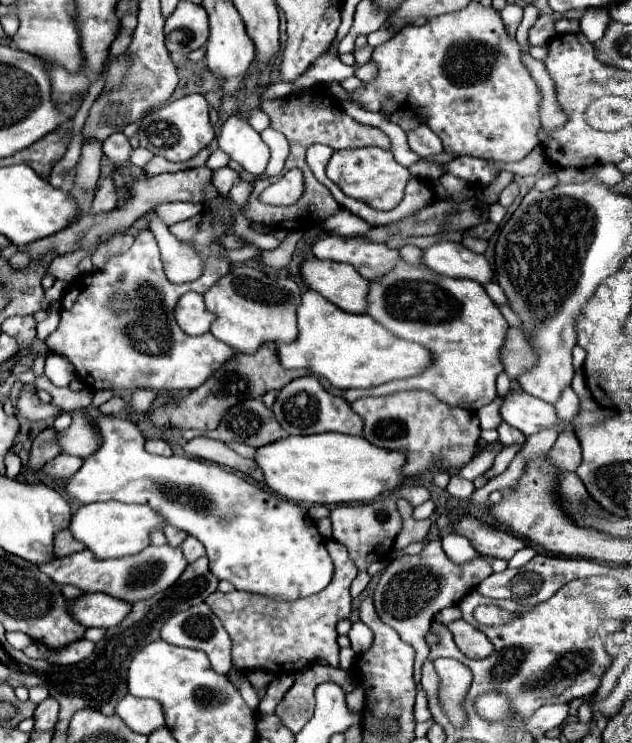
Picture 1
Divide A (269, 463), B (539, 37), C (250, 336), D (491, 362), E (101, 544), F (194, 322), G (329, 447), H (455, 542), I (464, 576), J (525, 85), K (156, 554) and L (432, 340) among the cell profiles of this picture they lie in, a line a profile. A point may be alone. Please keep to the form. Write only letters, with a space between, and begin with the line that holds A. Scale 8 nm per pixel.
A G
B
C
D L
E
F
H
I
J
K

